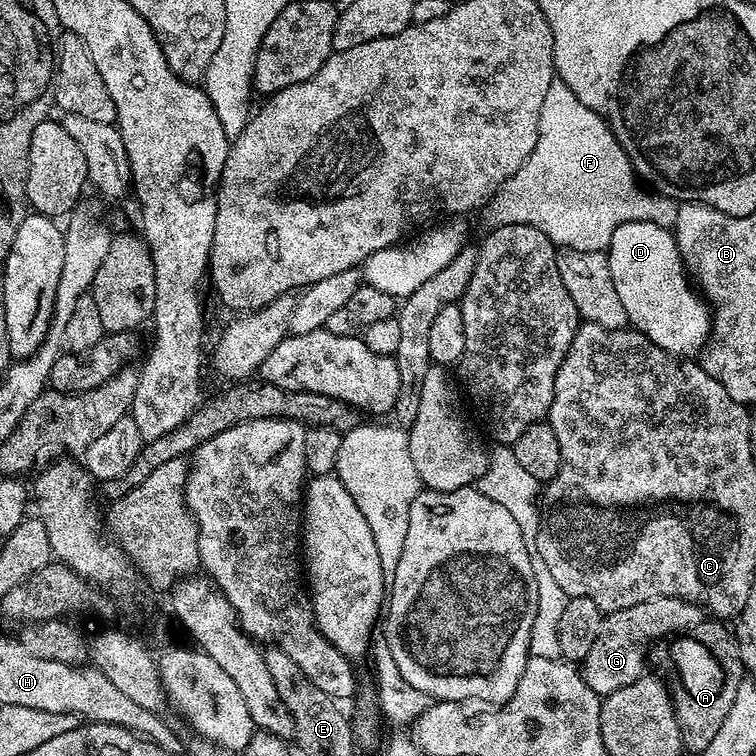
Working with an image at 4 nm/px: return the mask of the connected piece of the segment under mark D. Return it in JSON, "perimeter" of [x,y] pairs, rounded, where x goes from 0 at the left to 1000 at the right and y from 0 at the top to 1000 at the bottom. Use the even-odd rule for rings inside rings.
{"perimeter":[[[828,294],[812,304],[812,310],[807,315],[807,320],[802,329],[802,337],[807,347],[807,368],[812,368],[812,384],[817,384],[817,396],[823,398],[823,405],[828,410],[828,421],[831,422],[832,430],[854,447],[860,447],[860,452],[865,452],[865,458],[881,463],[889,471],[915,474],[922,468],[930,467],[939,450],[939,440],[942,438],[942,414],[931,393],[927,392],[925,385],[918,380],[917,372],[913,369],[905,353],[905,348],[899,340],[899,332],[894,324],[893,311],[890,311],[885,303],[877,302],[876,299],[865,299],[865,294]]]}

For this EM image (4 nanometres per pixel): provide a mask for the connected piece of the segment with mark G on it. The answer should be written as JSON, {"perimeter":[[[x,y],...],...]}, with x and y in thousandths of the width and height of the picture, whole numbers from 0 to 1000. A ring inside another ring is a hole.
{"perimeter":[[[857,788],[854,796],[843,796],[840,802],[828,802],[816,810],[803,811],[794,829],[794,837],[780,865],[770,876],[770,893],[775,907],[798,923],[823,907],[833,907],[847,894],[853,893],[852,872],[857,868],[857,856],[877,841],[893,844],[918,833],[934,819],[933,806],[918,796],[885,788]]]}

